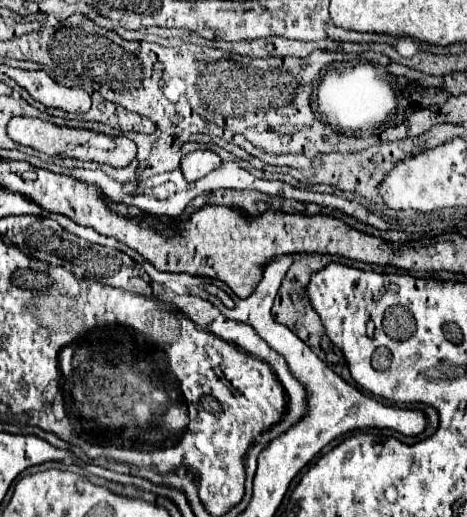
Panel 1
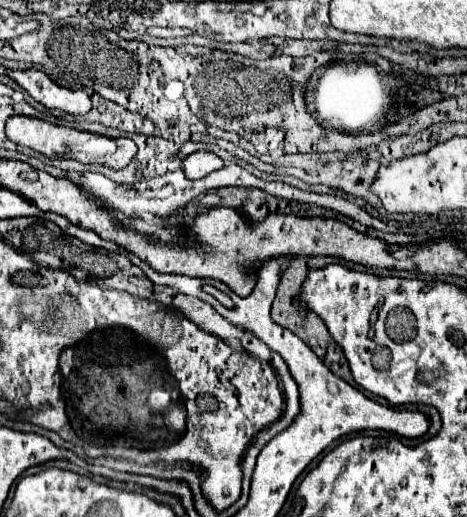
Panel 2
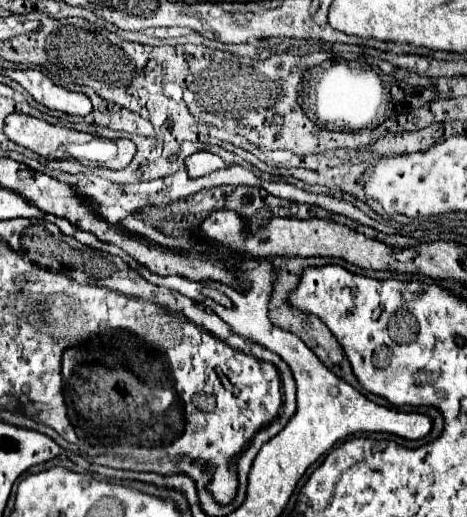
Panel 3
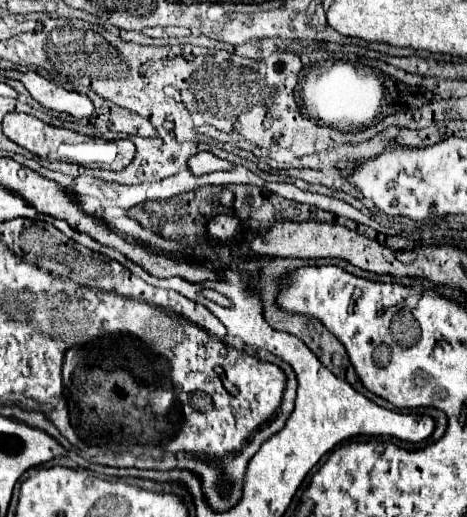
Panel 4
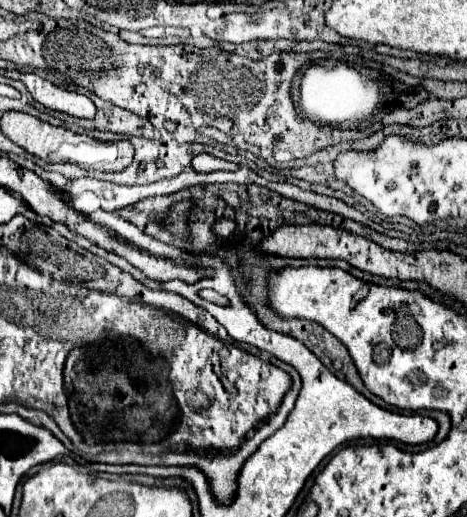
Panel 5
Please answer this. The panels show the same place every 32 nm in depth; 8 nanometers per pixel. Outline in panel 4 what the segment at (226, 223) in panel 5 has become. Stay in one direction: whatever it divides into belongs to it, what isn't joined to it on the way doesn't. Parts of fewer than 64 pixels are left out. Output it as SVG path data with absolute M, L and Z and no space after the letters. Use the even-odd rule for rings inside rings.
M216 214L206 222L206 232L216 240L232 240L240 230L240 220L236 214Z

